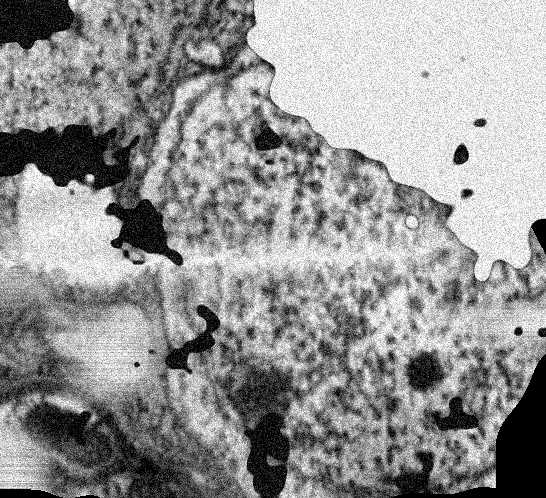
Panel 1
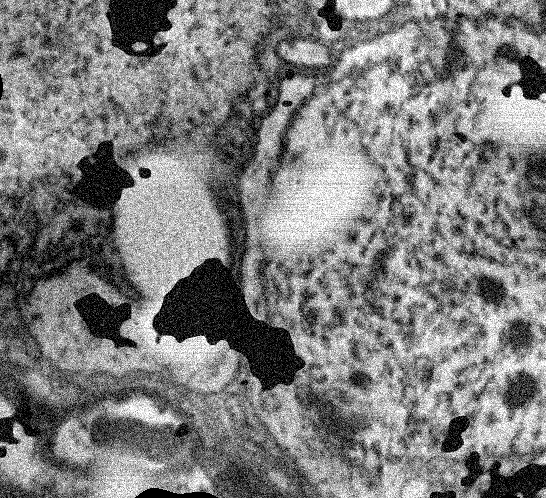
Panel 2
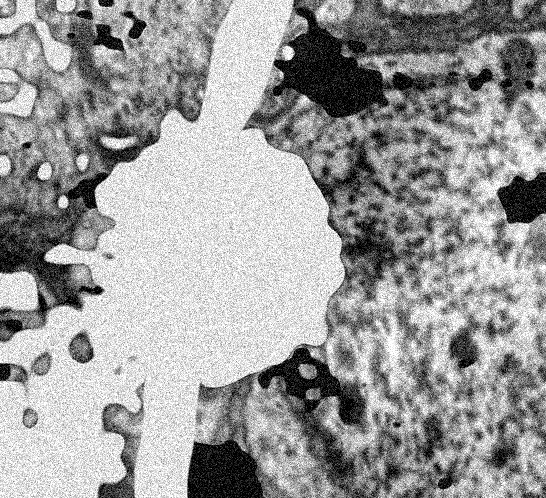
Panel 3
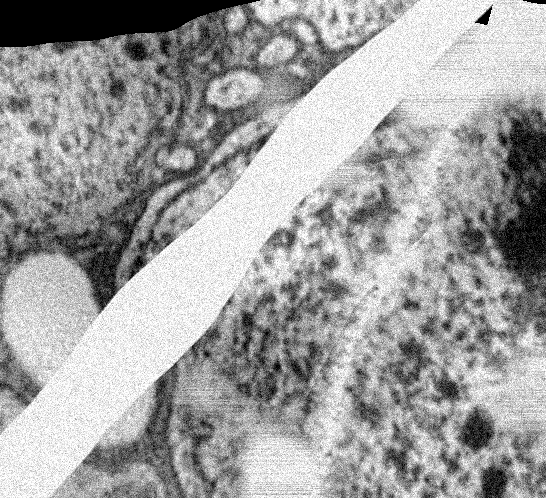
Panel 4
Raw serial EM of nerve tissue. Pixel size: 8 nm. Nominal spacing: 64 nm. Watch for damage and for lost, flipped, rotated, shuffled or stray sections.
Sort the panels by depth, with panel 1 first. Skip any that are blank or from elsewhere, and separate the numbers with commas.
1, 4, 2, 3

